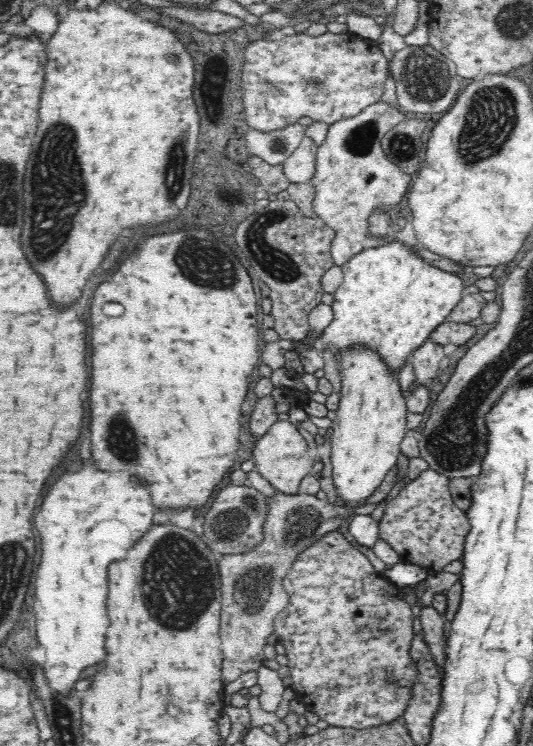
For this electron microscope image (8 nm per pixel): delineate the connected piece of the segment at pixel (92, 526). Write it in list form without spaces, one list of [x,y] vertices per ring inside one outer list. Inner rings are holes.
[[[80,460],[82,466],[76,470],[66,468],[56,480],[50,484],[44,502],[34,516],[34,526],[40,538],[40,562],[36,570],[36,596],[34,596],[34,612],[36,612],[36,630],[38,642],[46,651],[44,675],[54,691],[66,695],[80,672],[104,658],[104,638],[108,630],[106,616],[106,596],[108,596],[108,564],[114,560],[126,558],[128,550],[144,530],[152,524],[154,506],[148,488],[136,480],[130,472],[124,470],[98,470],[92,460]]]

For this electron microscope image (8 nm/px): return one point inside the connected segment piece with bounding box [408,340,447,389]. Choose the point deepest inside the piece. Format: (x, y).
(427, 359)

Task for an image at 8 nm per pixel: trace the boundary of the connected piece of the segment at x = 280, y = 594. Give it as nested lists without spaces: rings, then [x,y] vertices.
[[[275,490],[266,500],[269,514],[263,544],[243,554],[224,554],[218,563],[222,578],[219,635],[224,654],[221,667],[225,683],[234,682],[241,674],[262,666],[268,636],[274,632],[275,616],[289,603],[283,579],[298,554],[312,546],[318,538],[326,536],[326,533],[336,531],[354,513],[344,505],[336,506],[328,503],[327,499],[318,499],[314,494],[284,494]]]

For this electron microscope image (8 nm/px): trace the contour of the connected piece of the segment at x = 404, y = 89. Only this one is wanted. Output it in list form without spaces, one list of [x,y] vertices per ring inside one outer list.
[[[430,45],[406,46],[398,50],[389,67],[396,81],[398,103],[406,112],[420,112],[427,116],[445,113],[454,106],[464,87],[464,80],[457,74],[456,66]]]

